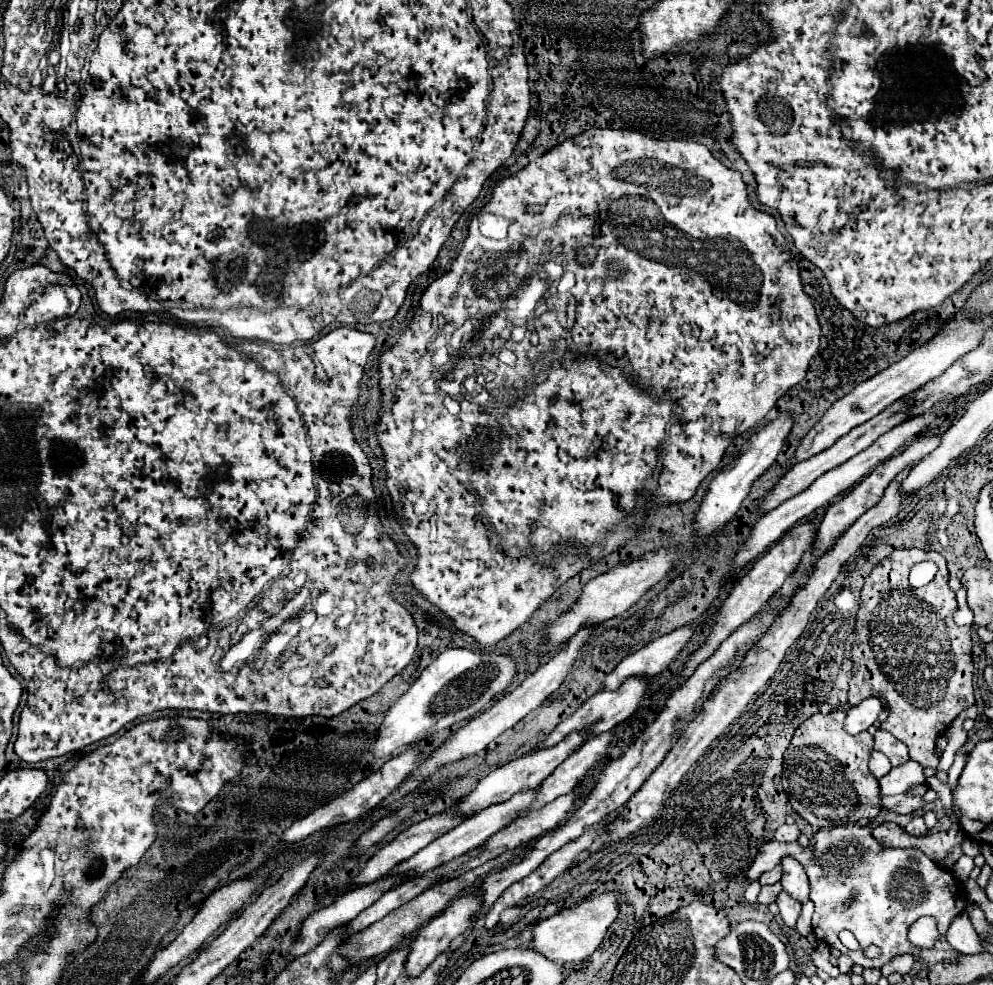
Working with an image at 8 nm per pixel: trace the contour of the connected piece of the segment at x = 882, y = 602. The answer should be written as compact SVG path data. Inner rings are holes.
M900 549L900 551L894 551L890 557L882 559L870 573L870 577L866 579L866 585L862 587L862 595L860 595L860 609L858 609L858 615L856 615L856 631L854 631L854 647L852 647L852 671L854 671L854 677L850 681L850 691L848 691L848 703L854 705L854 701L862 701L862 699L868 699L868 697L884 697L888 701L888 707L890 707L890 715L886 719L884 725L880 725L880 729L892 733L898 741L902 741L908 749L910 749L910 759L920 763L922 767L932 767L936 769L940 759L934 751L936 747L936 739L948 729L948 725L962 713L966 711L968 707L974 705L974 687L972 687L972 627L958 627L952 619L954 611L956 611L956 597L952 593L952 589L948 587L948 567L946 567L946 559L940 555L940 553L928 553L928 551L922 551L922 549ZM920 561L934 561L938 565L938 573L936 577L920 587L920 589L914 589L910 585L910 569L912 565L920 563Z

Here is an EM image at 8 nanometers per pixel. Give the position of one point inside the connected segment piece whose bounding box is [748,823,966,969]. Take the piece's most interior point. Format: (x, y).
(889, 889)

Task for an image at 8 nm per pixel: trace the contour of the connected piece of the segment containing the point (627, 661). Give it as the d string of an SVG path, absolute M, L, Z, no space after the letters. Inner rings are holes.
M690 625L674 629L672 633L666 633L662 637L656 637L640 651L624 657L622 663L606 677L604 687L616 689L626 677L632 677L632 675L654 677L662 673L680 655L680 651L686 647L686 643L692 637L694 637L694 627Z

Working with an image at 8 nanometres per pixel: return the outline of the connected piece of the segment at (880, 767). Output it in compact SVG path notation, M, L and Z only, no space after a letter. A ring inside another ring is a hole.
M874 751L872 757L870 757L870 771L880 779L880 777L884 777L890 769L892 769L892 765L890 765L888 757L882 755L882 753L878 753L878 751Z

